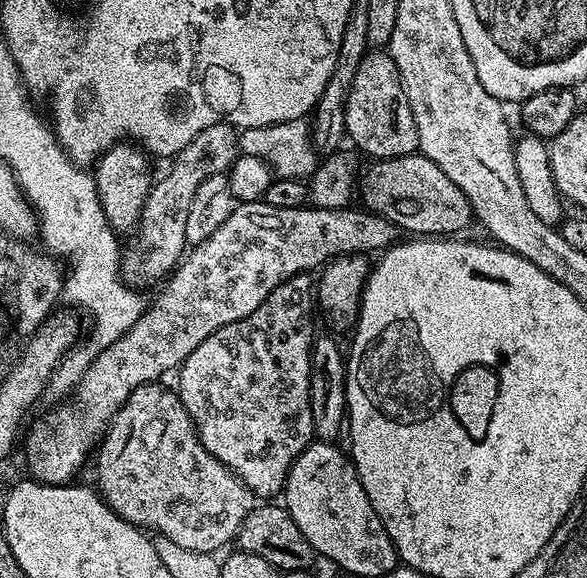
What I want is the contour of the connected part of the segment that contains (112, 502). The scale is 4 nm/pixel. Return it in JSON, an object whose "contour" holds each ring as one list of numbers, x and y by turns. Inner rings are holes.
{"contour":[[160,381,148,382,139,388,135,388,131,392,131,396,127,396,127,400,123,404,123,408,119,408,119,412,109,422,109,429,105,432,105,437,99,443,99,449,95,454,95,462,97,458,97,482,96,489,99,491,105,503,108,504,115,513,123,520,127,520,131,525,138,528,144,528,149,532,156,532,162,538,170,538,175,540,175,544,179,544,179,548,191,548,191,552,203,552,211,554,220,551,220,546,225,546,228,542,232,543,237,537,239,528,243,524,243,520,247,520,247,516,253,510,255,505,255,496,241,482,236,474,232,474,226,466,219,460,215,460,215,456,211,456,211,452,207,452,207,448,203,448,203,444,197,435,195,424,191,420,191,416,187,412,187,408,183,408,180,398,177,397,176,389,169,390]]}

